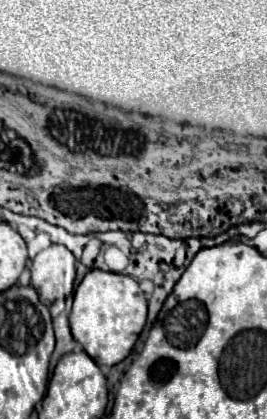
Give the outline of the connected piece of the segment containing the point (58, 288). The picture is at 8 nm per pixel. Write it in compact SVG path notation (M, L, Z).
M50 245L32 259L32 287L38 291L40 301L50 305L56 299L72 295L74 263L74 255L64 245Z

